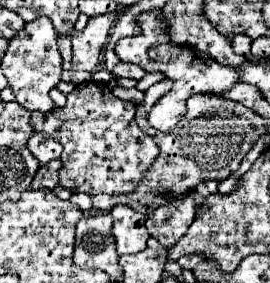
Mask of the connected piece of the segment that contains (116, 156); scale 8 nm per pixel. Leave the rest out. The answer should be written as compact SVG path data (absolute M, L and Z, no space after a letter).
M80 84L74 88L72 94L68 94L68 104L64 108L54 108L52 112L32 112L32 128L34 132L48 134L56 138L62 146L64 152L60 156L62 168L60 168L60 186L70 190L70 192L86 192L90 196L94 194L128 194L136 190L140 180L144 178L148 166L158 158L160 148L156 146L154 138L146 132L142 132L134 120L136 106L132 102L122 102L116 98L110 90L108 84Z

